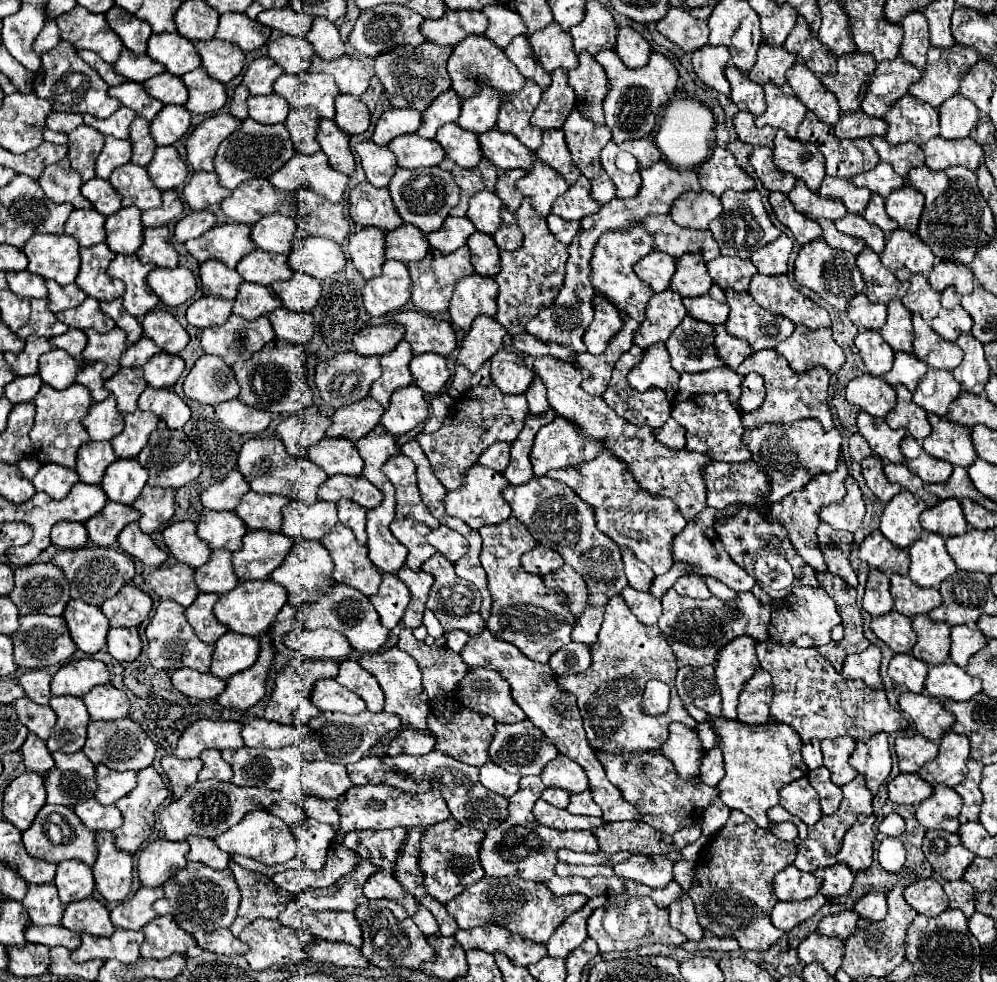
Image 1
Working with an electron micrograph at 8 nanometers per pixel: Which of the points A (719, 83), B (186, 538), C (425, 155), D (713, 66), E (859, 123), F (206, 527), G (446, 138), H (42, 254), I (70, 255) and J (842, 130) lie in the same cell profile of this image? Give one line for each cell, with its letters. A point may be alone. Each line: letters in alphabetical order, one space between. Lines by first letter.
A D
B
C
E J
F
G
H I

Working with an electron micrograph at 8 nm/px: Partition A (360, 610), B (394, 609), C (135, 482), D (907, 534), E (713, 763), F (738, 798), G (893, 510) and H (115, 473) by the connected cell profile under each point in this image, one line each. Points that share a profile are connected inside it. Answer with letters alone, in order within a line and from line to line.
A
B
C H
D G
E
F

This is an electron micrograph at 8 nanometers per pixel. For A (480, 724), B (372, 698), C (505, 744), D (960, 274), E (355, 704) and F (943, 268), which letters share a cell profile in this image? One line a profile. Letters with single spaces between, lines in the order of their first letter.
A
B
C
D F
E

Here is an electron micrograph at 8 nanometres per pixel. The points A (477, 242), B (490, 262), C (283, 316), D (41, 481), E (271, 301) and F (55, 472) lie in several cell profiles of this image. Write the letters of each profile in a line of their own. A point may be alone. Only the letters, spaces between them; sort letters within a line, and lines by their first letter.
A B
C
D F
E

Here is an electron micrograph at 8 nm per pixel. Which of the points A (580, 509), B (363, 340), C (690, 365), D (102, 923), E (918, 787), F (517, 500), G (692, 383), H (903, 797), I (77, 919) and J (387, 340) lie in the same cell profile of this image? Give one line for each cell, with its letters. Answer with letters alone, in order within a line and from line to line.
A F
B J
C
D I
E H
G

